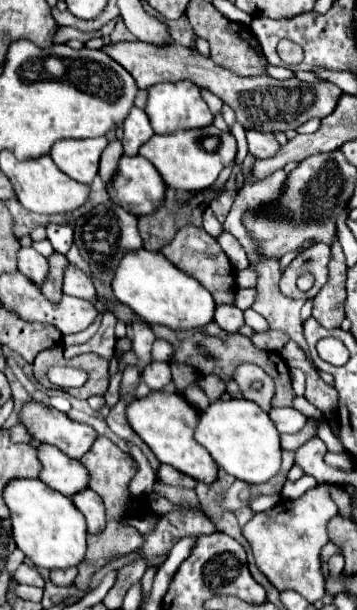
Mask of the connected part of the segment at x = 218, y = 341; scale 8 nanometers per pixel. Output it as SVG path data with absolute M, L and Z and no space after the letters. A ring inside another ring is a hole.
M209 322L205 328L199 328L199 330L191 330L191 332L173 332L171 328L167 326L153 326L149 324L149 328L155 332L157 338L163 338L171 344L175 344L179 348L177 352L177 358L173 358L175 362L189 362L191 366L197 368L199 374L217 374L221 376L225 382L227 382L227 392L233 396L233 398L239 398L239 392L237 392L237 384L235 380L231 378L233 370L241 364L241 362L253 362L257 366L261 366L273 380L275 380L275 398L273 398L273 406L291 406L295 394L293 394L293 388L291 388L291 378L287 374L287 364L283 362L283 358L277 354L277 352L267 352L267 350L257 350L249 338L241 336L241 334L227 334L225 330L221 330L215 322Z

